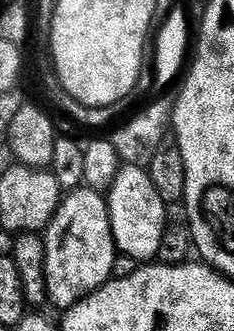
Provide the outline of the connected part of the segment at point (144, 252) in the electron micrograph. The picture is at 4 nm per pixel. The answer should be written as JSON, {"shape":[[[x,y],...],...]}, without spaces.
{"shape":[[[122,166],[115,177],[113,186],[107,192],[109,220],[113,230],[113,240],[122,255],[130,255],[138,261],[153,261],[158,258],[165,243],[165,211],[167,205],[163,197],[151,185],[151,177],[144,167]]]}

